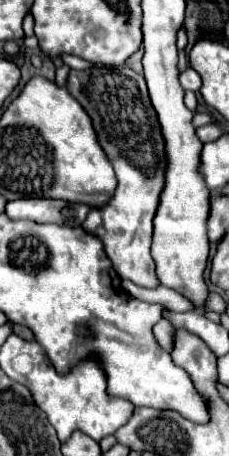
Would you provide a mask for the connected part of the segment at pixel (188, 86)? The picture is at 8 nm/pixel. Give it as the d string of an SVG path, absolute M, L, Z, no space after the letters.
M188 67L186 71L182 71L178 79L180 79L180 85L184 87L184 91L194 91L196 93L200 89L200 85L202 85L200 83L200 75L192 67Z

